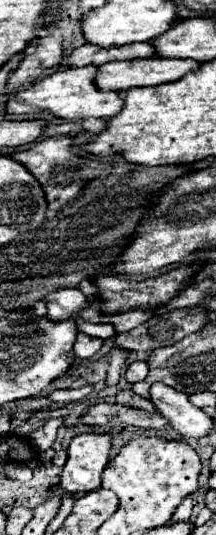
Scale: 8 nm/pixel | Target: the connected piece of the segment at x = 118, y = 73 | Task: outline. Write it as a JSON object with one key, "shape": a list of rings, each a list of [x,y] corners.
{"shape":[[[148,57],[130,61],[110,61],[98,69],[96,87],[102,91],[124,91],[132,87],[160,85],[178,81],[188,73],[198,71],[200,63],[194,59],[168,59]]]}

